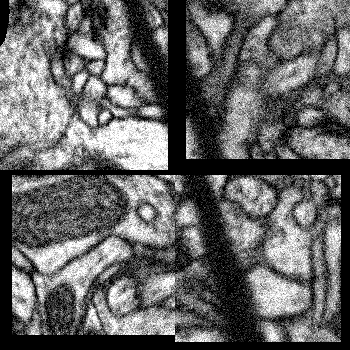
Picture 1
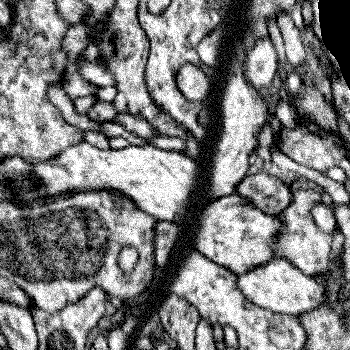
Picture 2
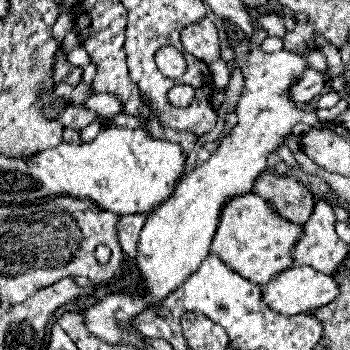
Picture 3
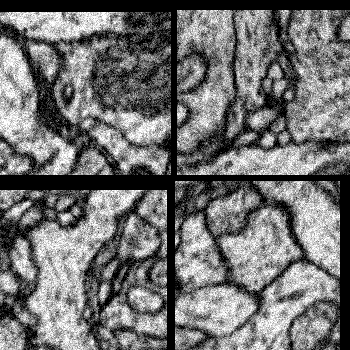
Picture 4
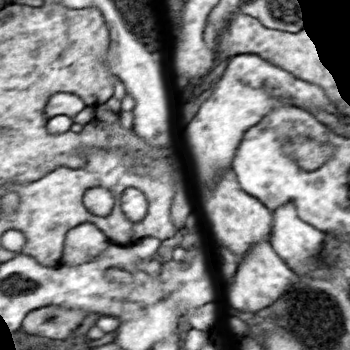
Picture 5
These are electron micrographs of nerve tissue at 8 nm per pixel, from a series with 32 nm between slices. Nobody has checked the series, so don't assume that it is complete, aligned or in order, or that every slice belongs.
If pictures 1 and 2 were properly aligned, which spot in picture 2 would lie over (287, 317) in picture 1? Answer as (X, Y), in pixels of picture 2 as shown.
(306, 313)

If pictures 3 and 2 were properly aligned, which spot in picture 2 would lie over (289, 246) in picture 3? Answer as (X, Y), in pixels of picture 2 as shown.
(261, 239)

